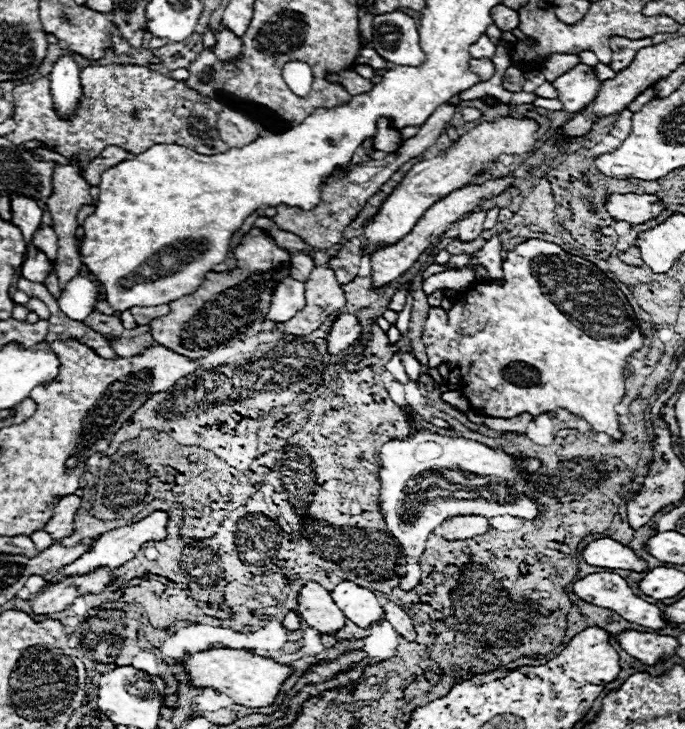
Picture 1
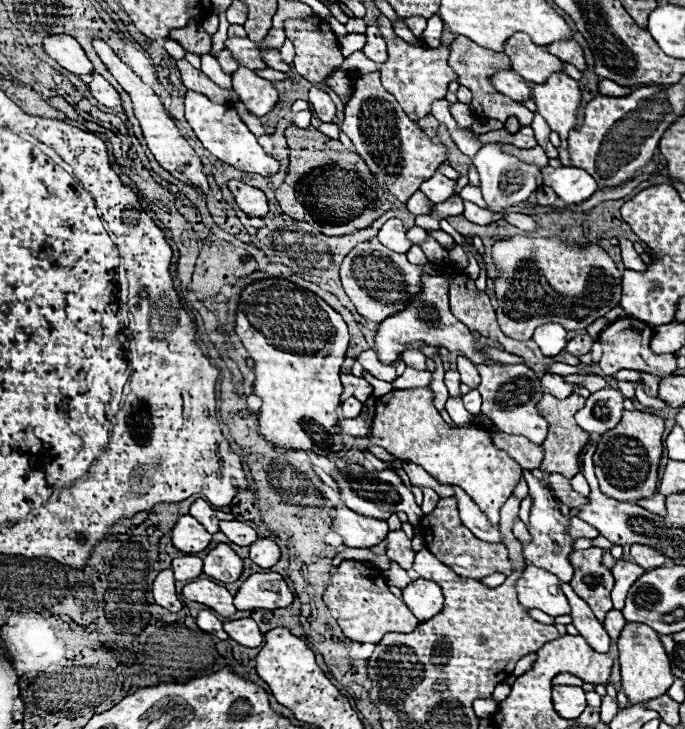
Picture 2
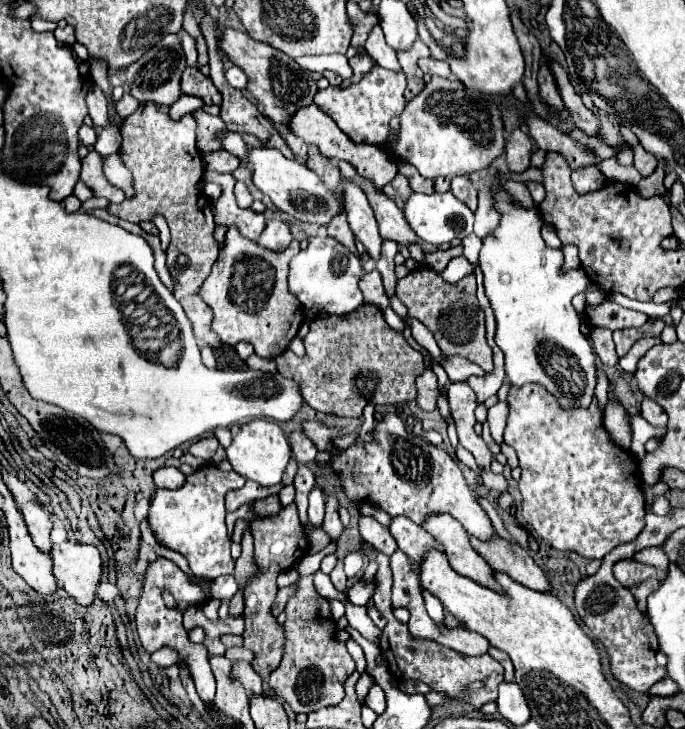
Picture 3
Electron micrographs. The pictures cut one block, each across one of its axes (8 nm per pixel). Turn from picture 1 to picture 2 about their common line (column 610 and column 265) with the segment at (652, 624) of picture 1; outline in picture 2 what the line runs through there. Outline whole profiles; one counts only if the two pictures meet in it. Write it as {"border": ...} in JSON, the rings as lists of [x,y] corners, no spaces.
{"border":[[[276,572],[252,574],[236,592],[236,610],[278,610],[290,606],[294,600],[292,590]]]}

